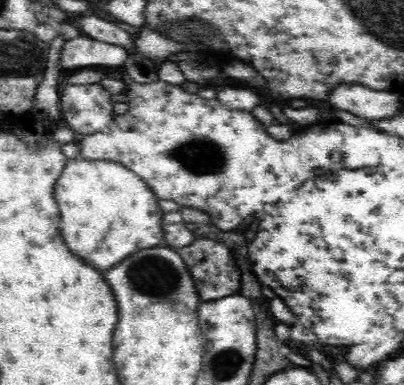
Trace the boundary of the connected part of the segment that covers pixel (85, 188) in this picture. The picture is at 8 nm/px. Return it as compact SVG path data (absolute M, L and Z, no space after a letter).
M69 159L57 178L54 196L59 206L58 230L69 251L95 269L109 269L139 249L164 243L159 199L145 182L116 161Z

